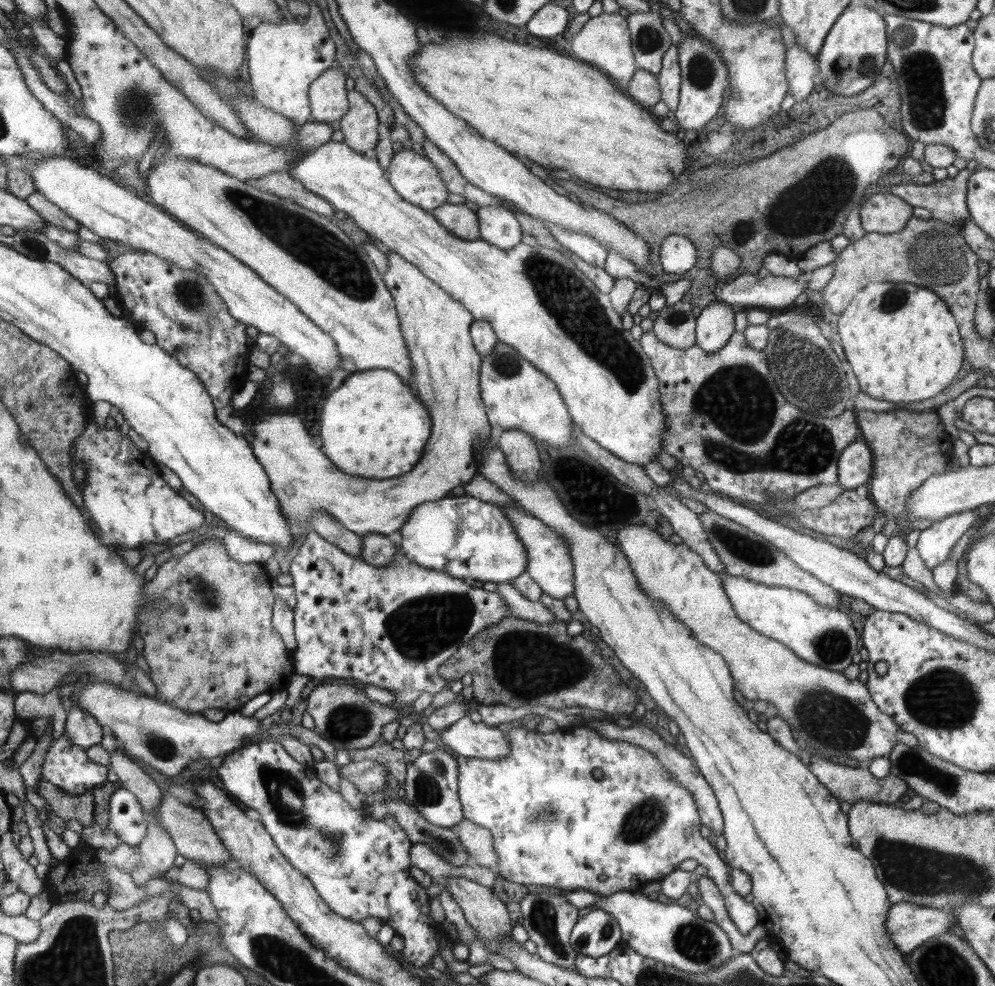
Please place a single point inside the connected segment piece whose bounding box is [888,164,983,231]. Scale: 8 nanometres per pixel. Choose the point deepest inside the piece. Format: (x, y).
(946, 199)

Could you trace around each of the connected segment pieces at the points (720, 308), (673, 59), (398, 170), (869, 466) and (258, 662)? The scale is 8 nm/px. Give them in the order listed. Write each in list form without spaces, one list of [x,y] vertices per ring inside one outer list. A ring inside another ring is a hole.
[[[724,302],[712,303],[696,314],[695,348],[706,354],[714,354],[726,348],[727,342],[734,337],[734,310]]]
[[[670,45],[662,59],[661,71],[657,74],[662,92],[661,100],[674,112],[679,105],[681,68],[678,58],[678,47]]]
[[[418,147],[403,148],[392,154],[391,166],[387,172],[394,190],[406,202],[425,210],[438,208],[448,202],[450,193],[440,173],[429,161]]]
[[[852,442],[841,452],[838,464],[838,482],[844,489],[856,489],[861,484],[868,484],[873,473],[873,454],[865,442]]]
[[[215,536],[201,537],[195,542],[194,547],[184,555],[170,558],[158,567],[156,575],[150,581],[144,583],[144,594],[148,600],[152,600],[152,605],[146,605],[138,611],[138,622],[140,622],[140,635],[144,640],[143,656],[150,668],[150,680],[158,690],[158,697],[166,703],[186,711],[187,713],[201,714],[208,708],[218,708],[220,710],[240,711],[242,706],[252,700],[256,695],[265,693],[268,696],[274,691],[286,688],[288,682],[295,672],[294,659],[292,654],[286,649],[286,643],[280,633],[272,626],[274,593],[272,592],[270,575],[259,562],[240,563],[228,555],[226,545],[221,538]]]

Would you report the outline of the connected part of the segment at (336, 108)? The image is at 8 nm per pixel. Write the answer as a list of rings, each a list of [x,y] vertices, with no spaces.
[[[328,68],[309,86],[311,116],[316,122],[340,120],[349,109],[346,75],[338,68]]]

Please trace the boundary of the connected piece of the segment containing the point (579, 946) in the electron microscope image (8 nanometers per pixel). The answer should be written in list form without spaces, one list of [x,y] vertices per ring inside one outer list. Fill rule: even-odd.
[[[592,910],[578,917],[570,935],[570,944],[578,954],[598,958],[610,955],[613,950],[622,942],[619,923],[604,910]]]

